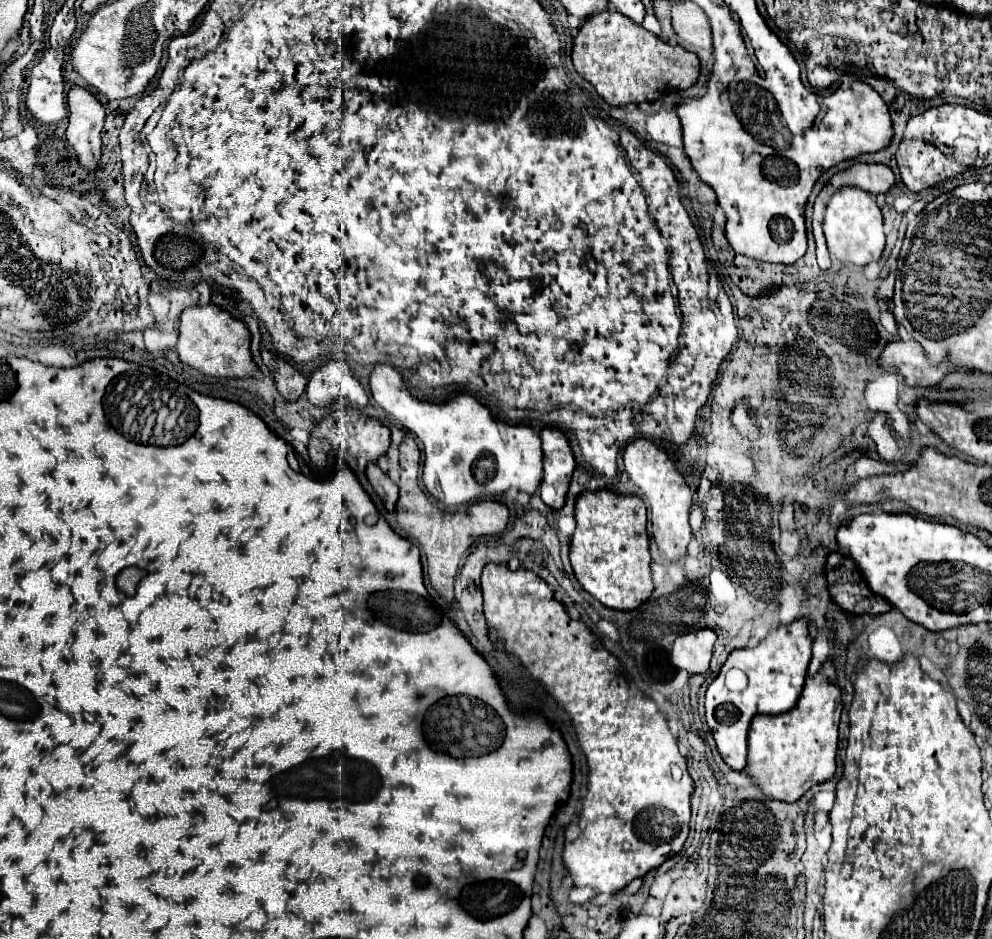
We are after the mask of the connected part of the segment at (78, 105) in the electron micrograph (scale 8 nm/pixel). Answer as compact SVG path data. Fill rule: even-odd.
M71 86L67 92L67 110L69 110L67 140L77 152L81 166L95 170L101 158L101 128L105 108L85 88Z

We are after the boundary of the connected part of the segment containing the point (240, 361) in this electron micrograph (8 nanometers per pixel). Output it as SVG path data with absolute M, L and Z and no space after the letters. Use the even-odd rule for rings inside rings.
M215 304L191 306L181 312L177 354L183 364L189 364L191 368L199 370L201 374L215 376L215 378L253 376L257 366L251 358L249 340L251 340L251 336L249 336L249 330L245 328L245 324Z

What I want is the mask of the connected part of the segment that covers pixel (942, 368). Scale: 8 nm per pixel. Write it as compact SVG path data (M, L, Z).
M915 340L889 342L881 352L877 364L897 368L907 386L923 386L923 388L937 386L941 378L951 370L949 364L945 362L939 366L929 364L927 356L923 354L921 346Z

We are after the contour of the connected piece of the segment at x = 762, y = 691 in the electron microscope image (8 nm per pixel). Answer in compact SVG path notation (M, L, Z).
M799 618L787 626L771 630L755 648L733 650L723 664L719 676L709 684L705 710L707 722L723 760L733 770L747 766L745 738L755 714L783 714L797 704L811 662L809 620Z

